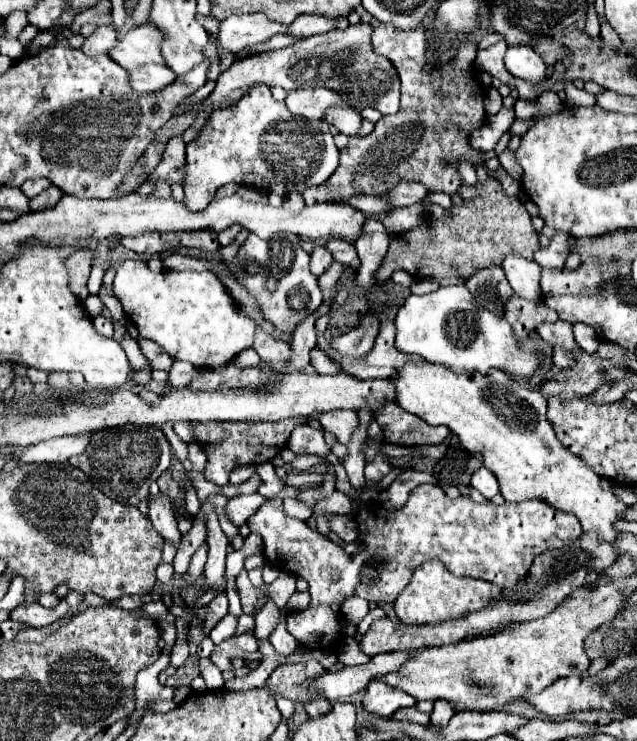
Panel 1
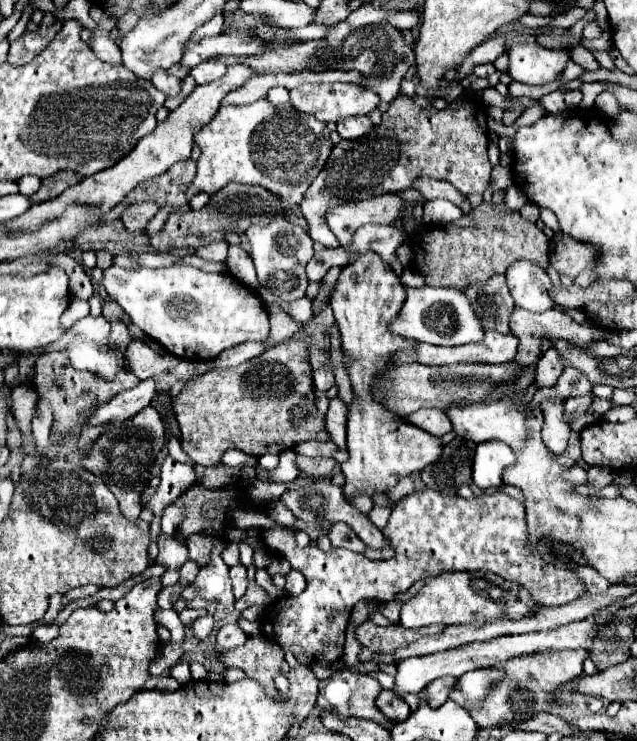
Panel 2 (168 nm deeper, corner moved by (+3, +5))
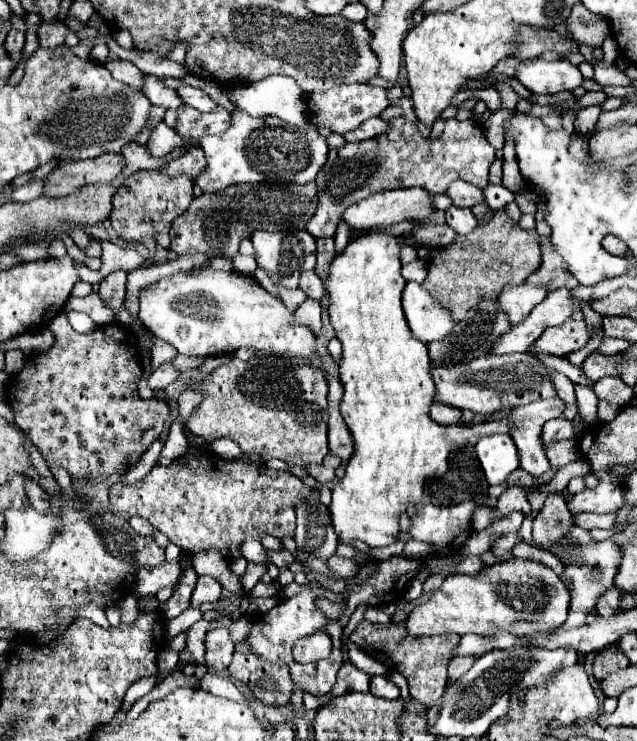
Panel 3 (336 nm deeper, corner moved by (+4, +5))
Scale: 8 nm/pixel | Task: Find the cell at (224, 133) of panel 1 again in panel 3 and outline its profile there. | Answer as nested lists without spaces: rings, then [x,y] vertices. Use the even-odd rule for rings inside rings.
[[[235,108],[231,114],[231,124],[225,132],[203,136],[195,140],[195,144],[205,152],[207,166],[195,178],[195,184],[203,192],[219,192],[231,184],[239,182],[265,182],[265,180],[281,180],[295,184],[309,184],[315,180],[317,172],[327,160],[329,146],[319,130],[305,122],[303,126],[291,128],[279,118],[261,116],[253,118],[247,112]]]

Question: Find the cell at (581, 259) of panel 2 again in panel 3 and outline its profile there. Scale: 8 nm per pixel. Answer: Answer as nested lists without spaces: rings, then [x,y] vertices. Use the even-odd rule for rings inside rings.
[[[549,236],[541,238],[541,254],[543,254],[541,266],[535,274],[531,274],[527,278],[527,282],[543,282],[543,286],[547,286],[549,292],[557,290],[557,288],[563,288],[563,286],[569,288],[569,290],[579,286],[577,278],[569,274],[569,270],[563,264],[563,258],[553,248]]]

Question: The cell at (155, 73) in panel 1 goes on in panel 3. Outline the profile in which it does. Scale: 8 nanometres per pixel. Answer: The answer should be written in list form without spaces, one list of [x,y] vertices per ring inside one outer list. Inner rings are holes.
[[[181,84],[181,86],[177,88],[177,94],[179,94],[179,98],[181,98],[183,104],[193,106],[193,108],[197,108],[197,110],[201,110],[201,112],[215,110],[215,106],[217,106],[203,90],[197,90],[197,88],[189,86],[189,84]]]

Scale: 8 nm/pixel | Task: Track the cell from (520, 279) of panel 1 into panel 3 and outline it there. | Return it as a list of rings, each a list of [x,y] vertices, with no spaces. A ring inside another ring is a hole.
[[[519,284],[519,286],[505,286],[505,290],[499,296],[501,308],[507,312],[509,322],[521,322],[543,298],[547,296],[545,286],[533,286],[533,284]]]

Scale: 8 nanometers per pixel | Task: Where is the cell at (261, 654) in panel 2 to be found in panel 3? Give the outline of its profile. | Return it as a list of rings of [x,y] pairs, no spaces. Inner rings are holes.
[[[235,644],[233,662],[229,664],[229,674],[247,684],[253,690],[253,696],[263,704],[287,706],[293,694],[293,680],[289,666],[281,660],[271,662],[257,656],[249,644]]]

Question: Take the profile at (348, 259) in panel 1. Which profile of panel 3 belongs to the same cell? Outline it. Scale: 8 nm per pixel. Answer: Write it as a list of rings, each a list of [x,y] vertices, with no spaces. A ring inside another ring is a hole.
[[[405,116],[389,120],[389,132],[377,138],[351,142],[343,148],[329,150],[325,166],[317,174],[317,212],[307,222],[307,230],[315,238],[335,236],[341,214],[353,200],[363,200],[373,192],[389,188],[419,186],[431,194],[445,194],[447,186],[461,178],[477,188],[485,188],[489,182],[489,166],[495,160],[495,148],[487,142],[483,130],[475,120],[445,120],[445,130],[437,140],[421,136],[417,124]]]

